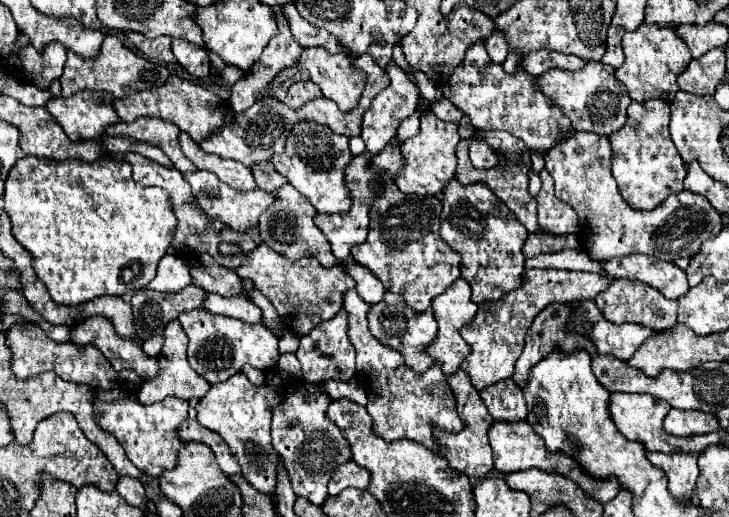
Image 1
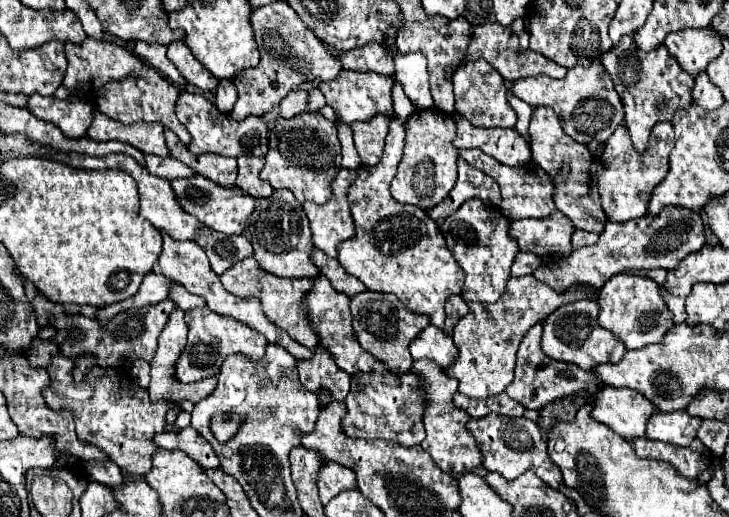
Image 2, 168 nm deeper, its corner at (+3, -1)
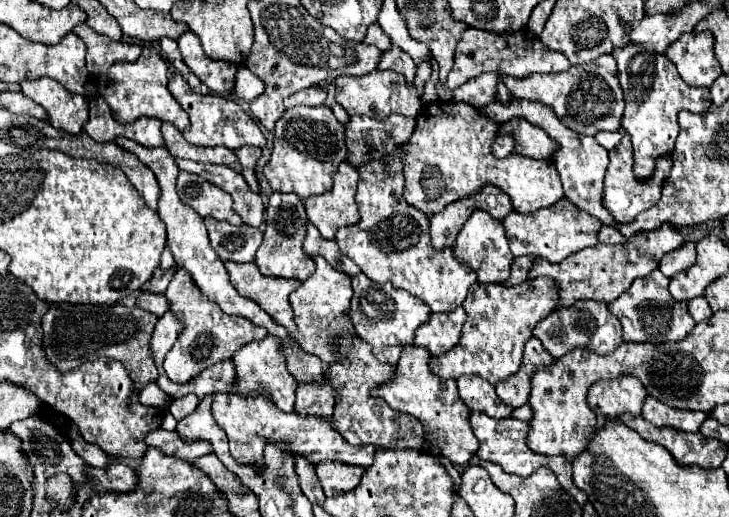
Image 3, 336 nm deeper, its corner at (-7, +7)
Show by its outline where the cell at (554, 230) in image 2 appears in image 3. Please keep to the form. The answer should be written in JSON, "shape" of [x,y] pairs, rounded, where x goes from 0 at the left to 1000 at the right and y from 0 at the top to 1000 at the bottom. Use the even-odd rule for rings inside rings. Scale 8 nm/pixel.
{"shape":[[[770,383],[759,398],[739,402],[731,414],[701,410],[690,426],[690,441],[693,441],[695,464],[698,464],[701,487],[706,495],[709,491],[715,491],[715,495],[737,495],[737,499],[748,499],[753,507],[770,507],[772,499],[778,499],[786,487],[816,476],[822,468],[819,449],[822,449],[824,437],[827,433],[816,418],[794,406],[778,383]]]}

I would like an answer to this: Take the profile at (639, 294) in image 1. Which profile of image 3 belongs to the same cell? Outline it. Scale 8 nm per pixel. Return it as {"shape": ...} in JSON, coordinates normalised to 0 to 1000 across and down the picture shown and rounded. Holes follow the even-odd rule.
{"shape":[[[896,522],[888,538],[871,542],[866,557],[852,569],[852,576],[835,588],[835,600],[849,615],[855,631],[855,658],[898,662],[898,665],[931,662],[951,638],[953,619],[945,611],[940,584],[923,580],[915,553],[918,538],[907,522]]]}

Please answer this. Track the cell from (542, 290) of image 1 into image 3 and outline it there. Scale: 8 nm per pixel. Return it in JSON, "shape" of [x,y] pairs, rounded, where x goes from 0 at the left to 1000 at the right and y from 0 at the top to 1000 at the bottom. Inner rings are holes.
{"shape":[[[753,538],[720,542],[704,557],[652,545],[635,584],[641,619],[635,627],[632,658],[619,677],[591,692],[591,720],[602,731],[621,735],[638,723],[654,723],[674,743],[706,723],[715,708],[717,669],[728,654],[728,638],[739,619],[756,607],[764,576],[764,557],[759,545],[753,545]]]}

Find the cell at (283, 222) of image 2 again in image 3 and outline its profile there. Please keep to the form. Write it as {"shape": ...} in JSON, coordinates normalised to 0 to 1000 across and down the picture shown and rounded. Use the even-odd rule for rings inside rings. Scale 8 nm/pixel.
{"shape":[[[383,371],[372,375],[366,398],[366,441],[361,449],[361,472],[355,476],[350,495],[350,511],[358,530],[380,538],[407,538],[413,545],[429,530],[432,511],[424,499],[418,499],[416,487],[418,433],[421,414],[413,383],[405,383],[405,375],[383,375]]]}

